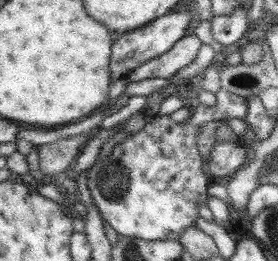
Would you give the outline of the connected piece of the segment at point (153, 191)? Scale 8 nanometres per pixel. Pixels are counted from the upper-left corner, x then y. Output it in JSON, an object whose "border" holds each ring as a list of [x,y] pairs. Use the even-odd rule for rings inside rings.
{"border":[[[221,88],[217,93],[215,106],[207,106],[199,102],[193,110],[189,122],[177,122],[169,118],[169,114],[159,118],[148,118],[141,131],[117,142],[110,155],[95,162],[87,174],[87,189],[100,212],[118,234],[145,241],[175,240],[178,241],[181,232],[189,226],[195,226],[201,217],[200,207],[207,203],[207,188],[212,182],[205,170],[205,161],[198,151],[197,135],[201,127],[209,121],[221,121],[239,118],[245,120],[249,102],[244,97]]]}

